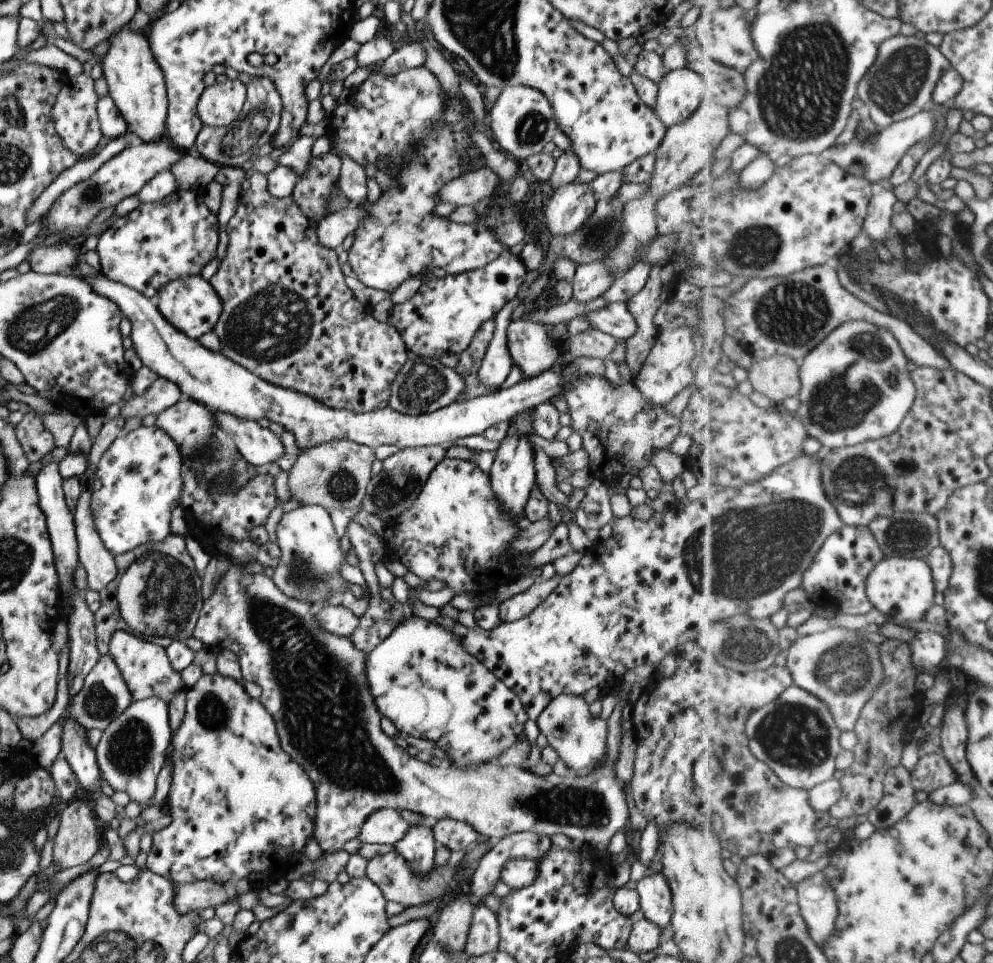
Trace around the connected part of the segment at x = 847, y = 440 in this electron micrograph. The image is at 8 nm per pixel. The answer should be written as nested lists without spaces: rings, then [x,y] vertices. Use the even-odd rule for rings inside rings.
[[[851,321],[840,326],[802,360],[803,392],[798,397],[801,407],[797,414],[811,432],[811,437],[822,442],[820,459],[824,460],[830,452],[884,439],[902,430],[919,396],[908,359],[907,352],[891,331],[867,321]]]

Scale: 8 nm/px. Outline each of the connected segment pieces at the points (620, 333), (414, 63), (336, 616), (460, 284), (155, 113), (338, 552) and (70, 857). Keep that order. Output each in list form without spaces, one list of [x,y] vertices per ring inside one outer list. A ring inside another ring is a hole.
[[[611,303],[584,316],[591,329],[610,334],[616,341],[626,341],[637,332],[635,319],[626,303]]]
[[[406,40],[378,69],[386,75],[394,75],[399,71],[422,67],[426,58],[427,52],[420,41]]]
[[[329,605],[318,612],[315,622],[321,630],[348,639],[356,631],[359,618],[343,605]]]
[[[506,250],[503,254],[480,269],[473,269],[459,274],[447,274],[444,278],[426,276],[420,290],[406,302],[396,304],[391,311],[390,324],[402,338],[407,347],[419,358],[439,359],[442,354],[460,355],[468,349],[476,332],[490,320],[494,320],[500,310],[513,300],[526,281],[528,271],[518,256],[518,250]]]
[[[128,26],[123,27],[110,41],[110,48],[103,56],[104,79],[108,83],[108,94],[117,107],[121,118],[126,122],[128,132],[134,134],[144,143],[156,143],[165,138],[164,128],[167,120],[167,91],[160,68],[155,57],[149,50],[145,30],[132,31]]]
[[[305,506],[284,513],[276,530],[280,547],[279,562],[274,567],[271,580],[274,585],[289,598],[311,603],[326,602],[334,594],[343,594],[348,590],[357,590],[340,574],[346,556],[340,548],[340,540],[334,529],[329,512],[322,506]]]
[[[72,800],[60,814],[53,863],[62,871],[86,864],[99,850],[95,814],[85,801]]]

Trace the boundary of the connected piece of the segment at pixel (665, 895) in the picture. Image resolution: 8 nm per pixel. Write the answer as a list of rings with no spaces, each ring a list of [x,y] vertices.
[[[659,869],[647,872],[637,882],[635,890],[639,895],[639,910],[644,913],[645,920],[656,924],[660,929],[670,925],[672,917],[672,894],[668,880],[661,874]]]

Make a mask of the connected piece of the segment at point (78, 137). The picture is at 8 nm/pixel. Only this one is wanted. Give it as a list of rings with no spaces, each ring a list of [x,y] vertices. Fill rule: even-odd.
[[[84,72],[69,79],[64,82],[64,86],[52,106],[51,120],[56,133],[60,136],[64,146],[76,154],[78,158],[90,156],[104,143],[97,120],[97,101],[99,97],[94,90],[94,82],[91,76]]]

